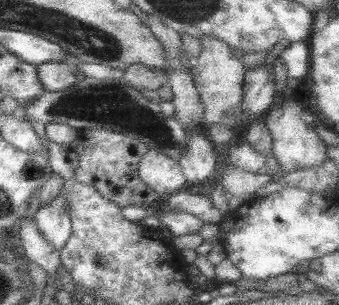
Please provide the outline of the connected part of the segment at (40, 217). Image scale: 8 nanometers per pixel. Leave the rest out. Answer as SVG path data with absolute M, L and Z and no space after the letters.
M59 193L49 203L39 205L34 218L41 237L50 243L53 249L61 249L70 234L70 219L65 196Z

